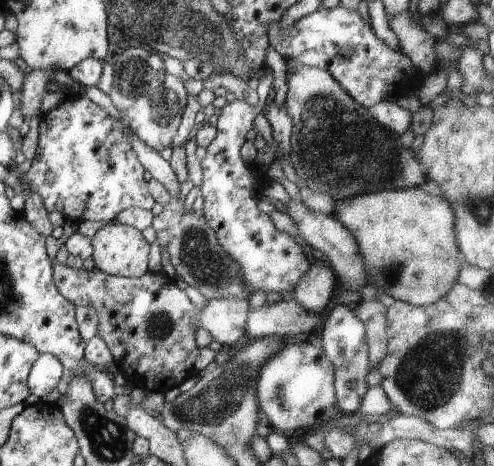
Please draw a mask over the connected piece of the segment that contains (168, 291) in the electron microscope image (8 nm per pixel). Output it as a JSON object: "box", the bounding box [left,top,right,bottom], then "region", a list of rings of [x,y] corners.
{"box":[52,259,250,393],"region":[[[56,259],[52,262],[54,284],[62,296],[76,306],[88,304],[98,312],[100,324],[98,324],[97,336],[106,342],[120,373],[136,387],[136,391],[166,393],[196,374],[194,364],[199,348],[195,334],[198,328],[209,331],[212,339],[223,347],[231,348],[242,336],[247,335],[246,320],[250,308],[248,299],[232,298],[232,296],[230,298],[208,298],[208,305],[197,308],[185,290],[180,290],[176,286],[170,271],[161,273],[149,271],[139,278],[128,278],[108,275],[97,269],[92,271],[72,269],[67,265],[62,265]]]}

